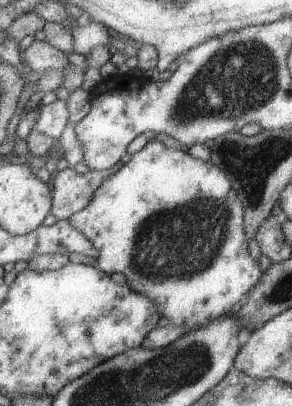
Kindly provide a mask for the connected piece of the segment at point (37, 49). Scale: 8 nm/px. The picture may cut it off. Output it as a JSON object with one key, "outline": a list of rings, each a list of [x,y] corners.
{"outline":[[[37,39],[26,50],[19,52],[26,69],[35,70],[42,73],[45,70],[60,70],[69,63],[68,55],[57,48],[54,48],[48,41],[38,41]]]}

